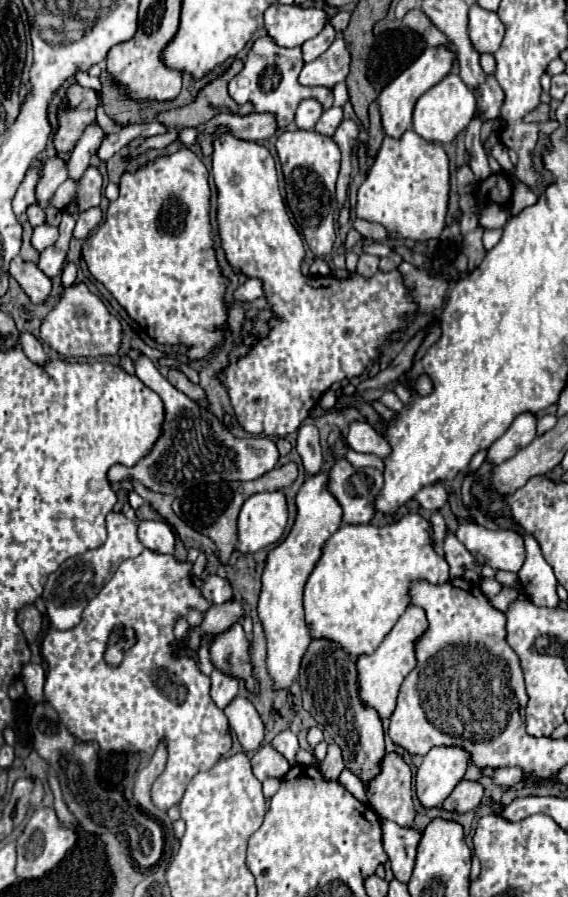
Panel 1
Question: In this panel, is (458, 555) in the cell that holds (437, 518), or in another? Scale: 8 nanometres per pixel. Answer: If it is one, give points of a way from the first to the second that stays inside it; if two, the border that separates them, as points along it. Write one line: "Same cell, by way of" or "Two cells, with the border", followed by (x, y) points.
Two cells, with the border (444, 557), (444, 540), (446, 539), (446, 528), (448, 528)

